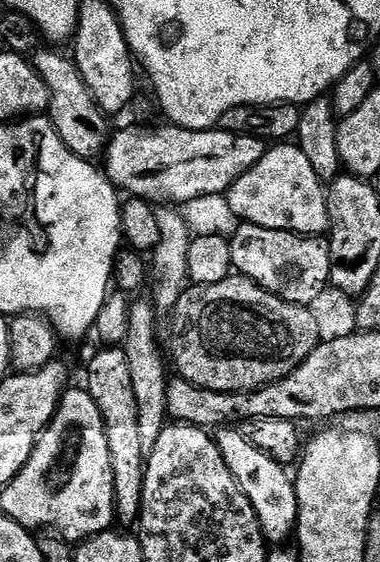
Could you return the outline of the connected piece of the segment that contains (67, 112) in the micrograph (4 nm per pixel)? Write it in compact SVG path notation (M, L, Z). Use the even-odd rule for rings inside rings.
M60 49L44 50L35 52L34 66L42 81L46 81L46 89L50 89L50 105L46 115L51 119L52 127L66 145L66 149L73 151L78 158L92 161L103 156L110 138L109 120L94 101L90 89L86 89L86 81L82 81L82 73L78 73L75 58L68 56L67 59Z

